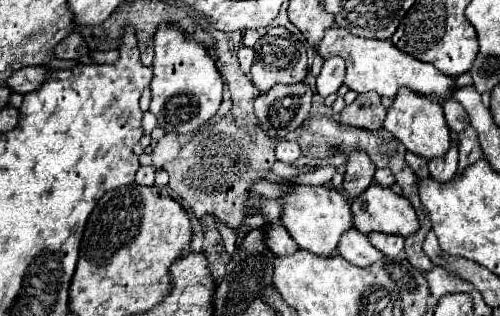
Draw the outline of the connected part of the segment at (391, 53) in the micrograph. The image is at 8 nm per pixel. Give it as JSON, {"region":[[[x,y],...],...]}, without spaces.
{"region":[[[335,26],[329,28],[325,32],[325,38],[321,40],[317,52],[323,58],[331,58],[331,56],[341,56],[347,62],[347,76],[345,76],[345,84],[355,90],[355,92],[377,92],[379,96],[387,96],[387,98],[395,98],[397,90],[407,86],[409,90],[429,98],[429,100],[437,100],[437,102],[445,102],[453,96],[455,92],[455,78],[449,78],[447,74],[441,74],[433,64],[427,62],[419,62],[413,56],[401,52],[399,48],[393,48],[393,44],[389,40],[377,40],[377,38],[359,38],[353,36],[351,32],[345,32],[343,28]]]}

